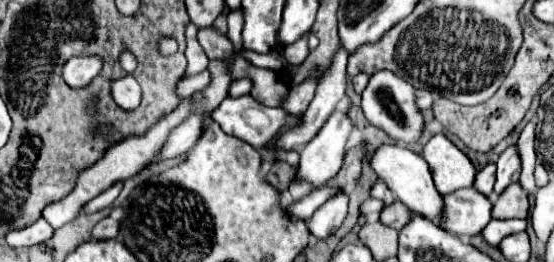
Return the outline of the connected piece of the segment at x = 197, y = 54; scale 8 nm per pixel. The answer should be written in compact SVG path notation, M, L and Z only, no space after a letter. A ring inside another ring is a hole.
M191 22L187 24L187 28L185 28L185 38L187 38L185 56L187 56L187 60L189 60L189 66L187 66L185 76L191 76L191 74L197 74L197 72L207 70L209 58L205 56L203 48L201 48L199 42L197 42L197 28L195 28L195 24L191 24Z

